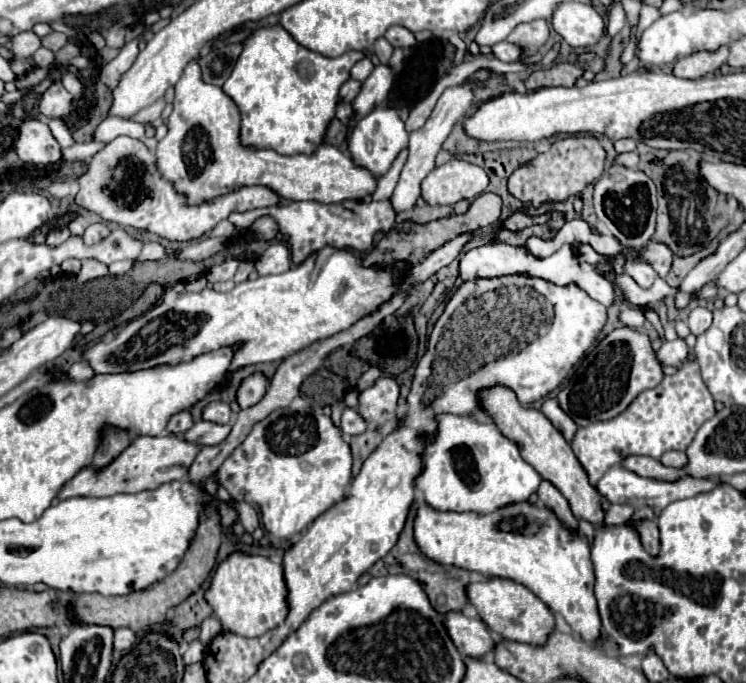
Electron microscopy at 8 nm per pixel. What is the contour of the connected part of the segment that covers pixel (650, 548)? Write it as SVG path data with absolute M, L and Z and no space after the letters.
M645 520L639 528L637 528L639 536L641 536L641 542L643 542L643 548L651 554L651 556L657 556L659 554L659 530L657 530L657 524L655 522L649 522Z

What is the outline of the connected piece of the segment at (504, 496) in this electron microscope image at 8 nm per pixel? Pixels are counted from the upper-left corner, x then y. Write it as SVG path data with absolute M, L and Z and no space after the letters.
M437 414L435 418L437 430L433 436L425 438L425 452L421 458L423 472L415 478L415 488L425 492L425 502L433 506L435 510L455 510L455 512L479 512L487 514L493 512L505 504L527 500L539 486L541 476L533 466L529 466L521 454L515 442L507 440L493 420L487 420L483 416L459 416L459 414Z

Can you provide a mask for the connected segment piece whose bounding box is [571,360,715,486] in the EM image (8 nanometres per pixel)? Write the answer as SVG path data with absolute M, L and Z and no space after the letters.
M685 362L677 374L665 376L663 382L651 390L641 392L633 404L609 422L597 422L587 428L577 428L571 448L589 476L589 484L595 486L599 478L615 464L621 464L625 456L643 454L651 458L661 458L669 450L687 450L693 442L699 426L713 418L715 400L707 390L699 364Z

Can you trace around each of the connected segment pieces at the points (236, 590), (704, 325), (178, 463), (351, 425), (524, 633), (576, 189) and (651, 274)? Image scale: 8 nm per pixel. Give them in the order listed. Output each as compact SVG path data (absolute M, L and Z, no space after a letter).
M233 552L217 566L205 592L205 600L215 610L215 616L221 620L225 632L235 632L247 638L261 636L267 630L277 628L287 616L283 568L265 556Z
M697 306L697 308L691 310L691 314L689 314L689 328L691 328L691 332L693 332L695 336L703 334L703 332L711 326L711 322L713 322L713 314L711 314L707 308Z
M137 436L113 462L103 468L87 466L79 470L61 490L59 500L73 496L113 496L113 494L135 494L141 490L155 490L165 482L187 480L191 462L199 448L181 436Z
M345 408L341 416L340 428L350 435L359 435L364 433L361 432L361 424L364 423L356 410Z
M489 578L487 582L471 582L465 592L469 602L477 608L481 620L489 626L489 630L505 640L527 642L533 646L545 644L549 632L555 626L553 612L529 588L509 578Z
M571 136L557 142L549 152L539 154L531 164L515 170L509 176L509 192L515 194L525 204L541 206L543 202L561 202L573 194L579 194L589 184L595 184L605 170L605 150L595 138Z
M627 262L625 264L625 270L629 276L635 278L635 282L641 286L641 288L651 288L653 286L653 278L655 278L655 270L645 264L645 262Z

